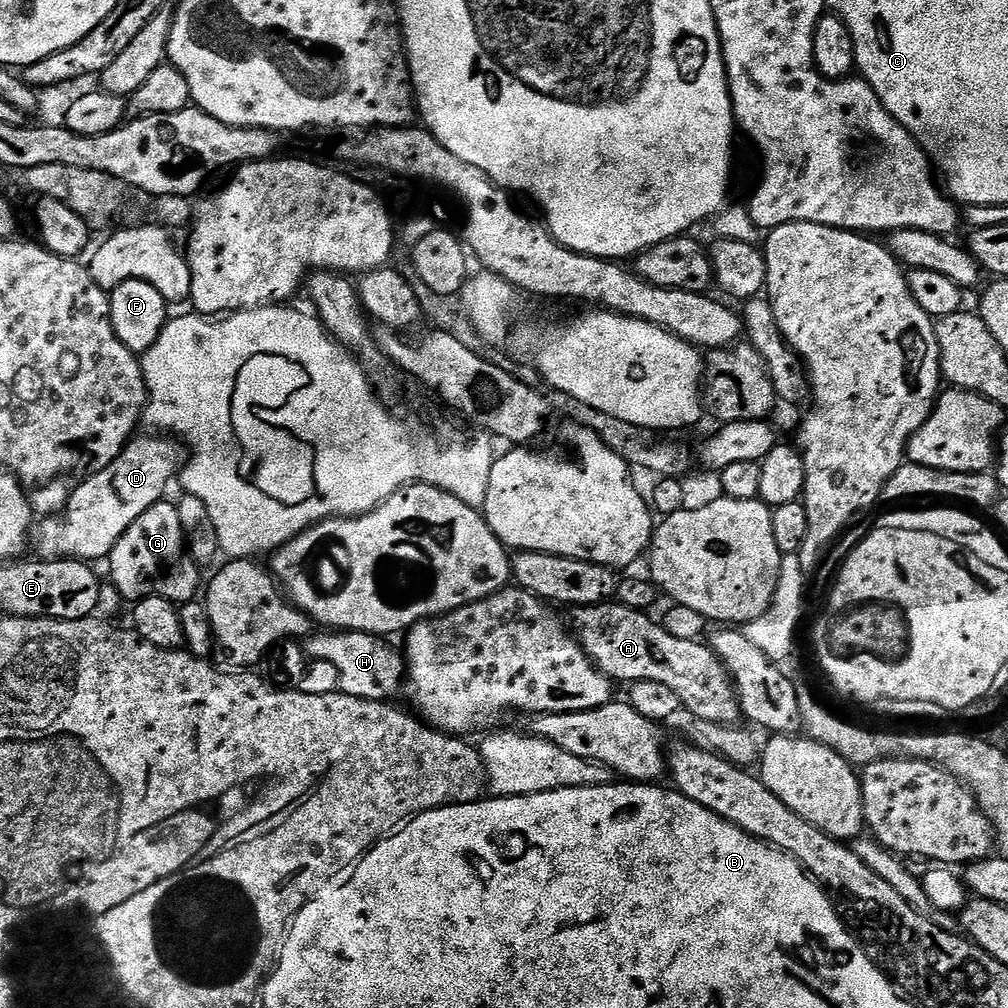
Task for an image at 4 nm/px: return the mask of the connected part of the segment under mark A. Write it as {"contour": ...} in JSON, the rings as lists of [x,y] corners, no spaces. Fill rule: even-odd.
{"contour":[[[619,602],[572,608],[570,614],[571,631],[584,647],[584,653],[604,676],[616,682],[662,682],[678,694],[685,713],[689,712],[708,724],[732,726],[741,719],[740,699],[732,685],[732,675],[707,643],[700,640],[682,642],[682,638],[674,638],[674,634],[667,632],[663,623],[656,621],[655,624],[647,611]]]}

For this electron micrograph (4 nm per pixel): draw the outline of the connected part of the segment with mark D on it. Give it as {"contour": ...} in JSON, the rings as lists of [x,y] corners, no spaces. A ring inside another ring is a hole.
{"contour":[[[148,434],[128,441],[126,447],[102,470],[91,473],[80,485],[71,489],[63,512],[48,514],[35,525],[30,533],[30,548],[41,560],[107,561],[118,538],[150,506],[165,499],[168,483],[178,476],[176,448],[171,439],[160,434]],[[169,440],[169,441],[168,441]],[[89,479],[89,480],[88,480]]]}

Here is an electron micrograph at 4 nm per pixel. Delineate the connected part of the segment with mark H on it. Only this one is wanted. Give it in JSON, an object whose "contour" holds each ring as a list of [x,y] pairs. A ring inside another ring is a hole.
{"contour":[[[320,630],[307,637],[303,641],[302,647],[304,655],[309,660],[321,660],[330,662],[338,669],[338,682],[340,691],[354,698],[363,700],[379,700],[381,702],[395,701],[395,696],[402,692],[402,685],[406,680],[406,656],[403,651],[391,648],[387,639],[371,636],[365,632],[345,632],[343,630]]]}

